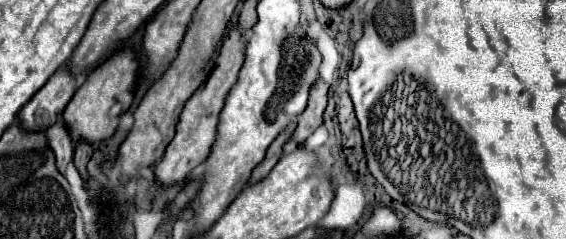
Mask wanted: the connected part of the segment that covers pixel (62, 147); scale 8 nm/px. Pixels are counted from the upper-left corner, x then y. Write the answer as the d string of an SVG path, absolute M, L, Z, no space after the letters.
M59 118L53 126L49 126L45 130L47 134L47 140L49 140L49 146L53 148L55 156L57 156L57 168L61 172L65 172L65 166L73 160L73 140L67 132L67 126L65 122Z

